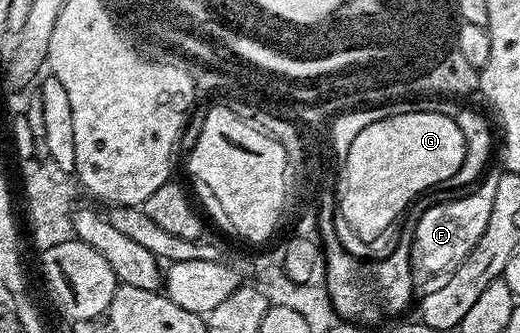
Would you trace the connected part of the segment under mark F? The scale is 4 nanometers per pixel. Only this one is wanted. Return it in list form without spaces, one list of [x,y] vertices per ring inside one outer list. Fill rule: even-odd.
[[[488,167],[482,179],[466,194],[456,195],[459,196],[456,200],[443,200],[420,214],[411,232],[409,258],[416,293],[421,296],[433,294],[441,290],[441,286],[447,285],[453,274],[457,274],[457,266],[465,262],[473,246],[477,246],[481,234],[485,234],[485,226],[489,226],[489,214],[493,214],[493,198],[497,198],[497,182],[501,182],[503,173],[502,167]]]

